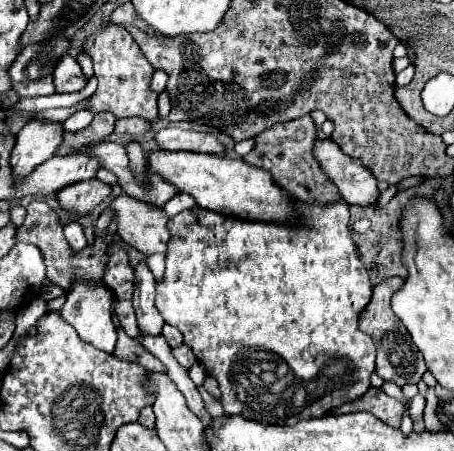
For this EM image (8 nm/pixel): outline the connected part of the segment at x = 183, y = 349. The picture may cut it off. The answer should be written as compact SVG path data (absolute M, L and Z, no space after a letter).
M180 346L178 350L172 350L172 356L178 360L178 364L182 366L182 368L190 368L194 362L196 362L196 358L194 358L194 354L192 354L192 350L188 348L188 346Z

